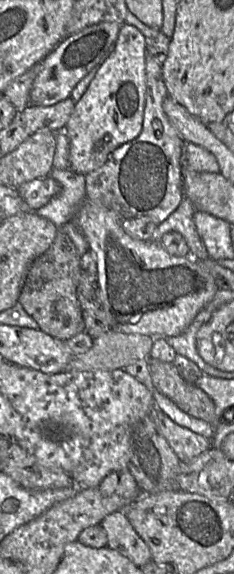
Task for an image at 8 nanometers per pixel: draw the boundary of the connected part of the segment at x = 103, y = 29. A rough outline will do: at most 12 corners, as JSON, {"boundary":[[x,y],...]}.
{"boundary":[[121,24],[66,35],[37,65],[29,105],[67,99]]}

